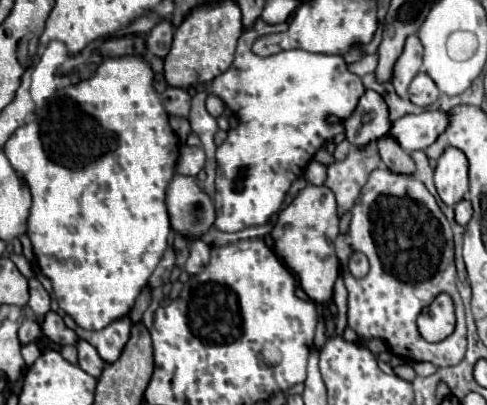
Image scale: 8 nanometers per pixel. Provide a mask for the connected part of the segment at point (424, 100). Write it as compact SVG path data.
M419 72L419 74L413 78L413 82L411 82L411 86L409 86L409 98L411 98L411 102L417 104L417 106L429 106L429 104L433 104L433 102L439 98L439 90L437 90L437 86L435 86L435 82L431 80L429 74Z

